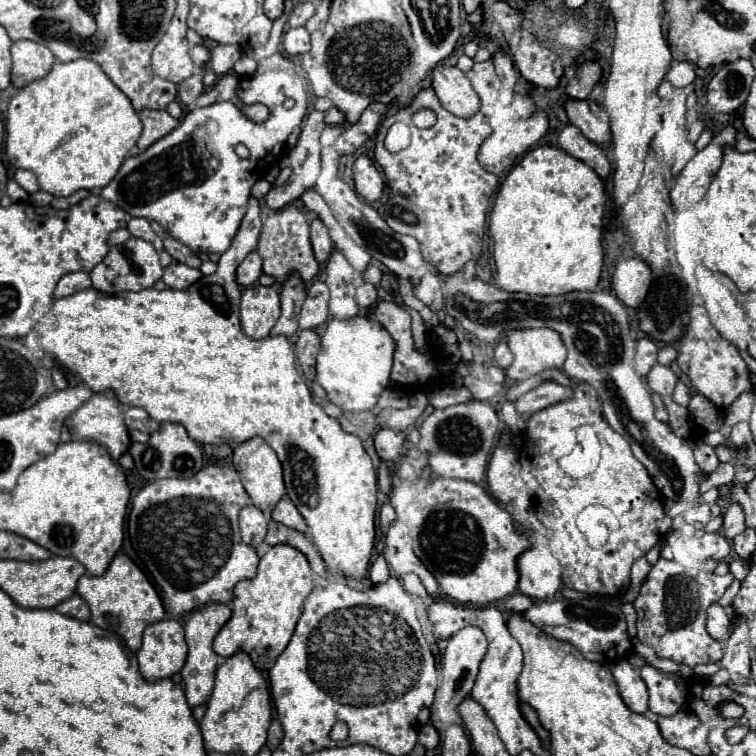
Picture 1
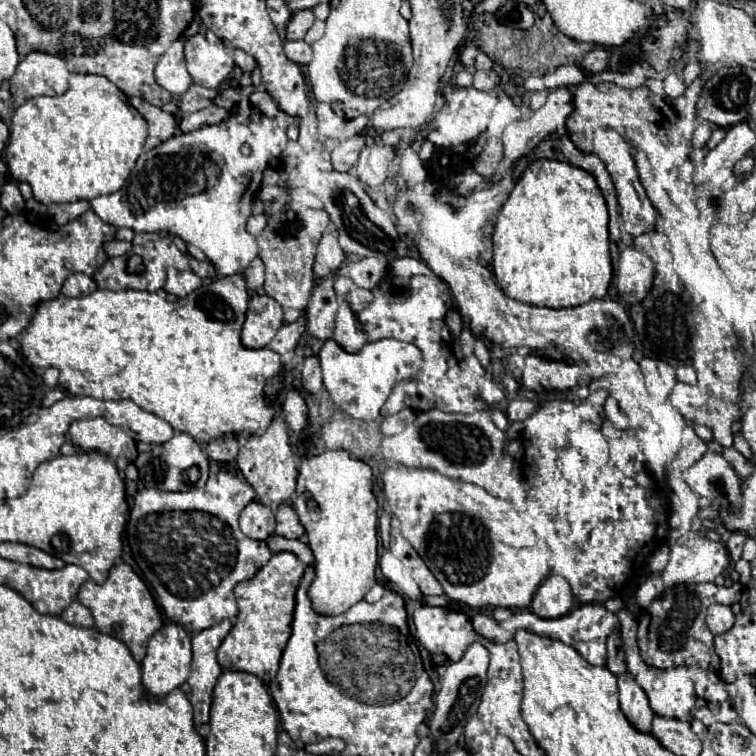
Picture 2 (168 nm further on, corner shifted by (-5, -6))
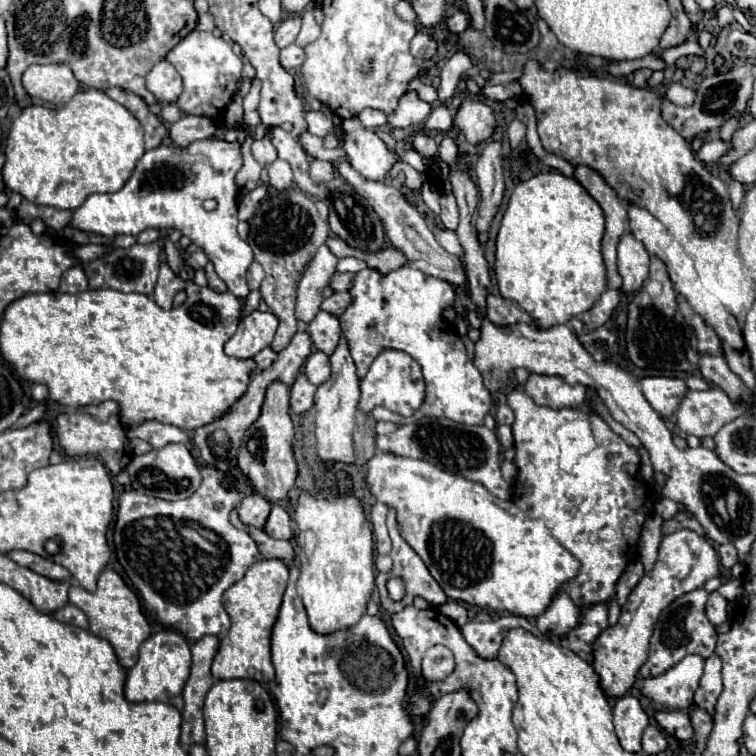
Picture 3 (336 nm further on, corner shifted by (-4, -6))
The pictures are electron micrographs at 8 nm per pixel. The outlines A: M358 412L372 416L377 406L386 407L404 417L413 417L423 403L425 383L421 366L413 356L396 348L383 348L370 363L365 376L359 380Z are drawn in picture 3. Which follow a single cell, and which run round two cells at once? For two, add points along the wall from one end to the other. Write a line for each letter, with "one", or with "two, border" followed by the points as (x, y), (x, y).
A: one

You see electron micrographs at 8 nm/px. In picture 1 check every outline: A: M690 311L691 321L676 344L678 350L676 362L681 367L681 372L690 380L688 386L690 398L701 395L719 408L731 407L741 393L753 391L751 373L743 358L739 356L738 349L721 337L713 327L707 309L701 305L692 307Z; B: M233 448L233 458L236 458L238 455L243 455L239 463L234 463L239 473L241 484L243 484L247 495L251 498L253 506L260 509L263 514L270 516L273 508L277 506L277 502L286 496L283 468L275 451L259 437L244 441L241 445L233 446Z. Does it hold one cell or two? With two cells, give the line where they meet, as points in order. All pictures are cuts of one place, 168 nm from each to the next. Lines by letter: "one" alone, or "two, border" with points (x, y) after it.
A: one
B: one

